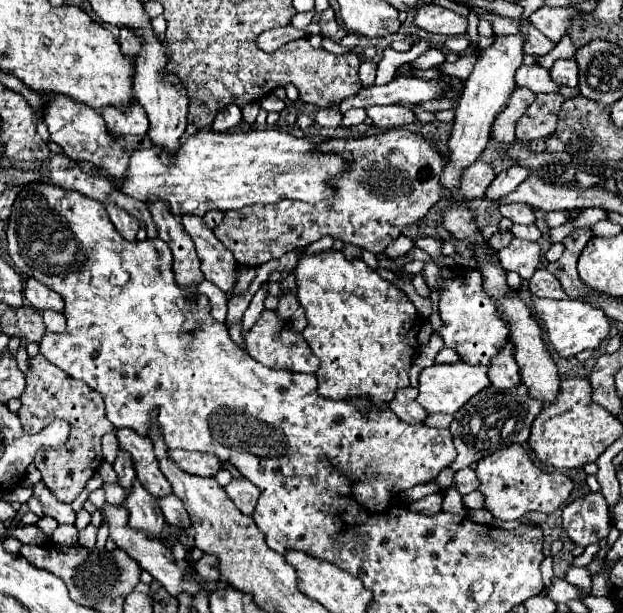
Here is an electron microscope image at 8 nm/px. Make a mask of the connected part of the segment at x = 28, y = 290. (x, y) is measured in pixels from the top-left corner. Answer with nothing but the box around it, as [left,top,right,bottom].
[25,277,63,313]

